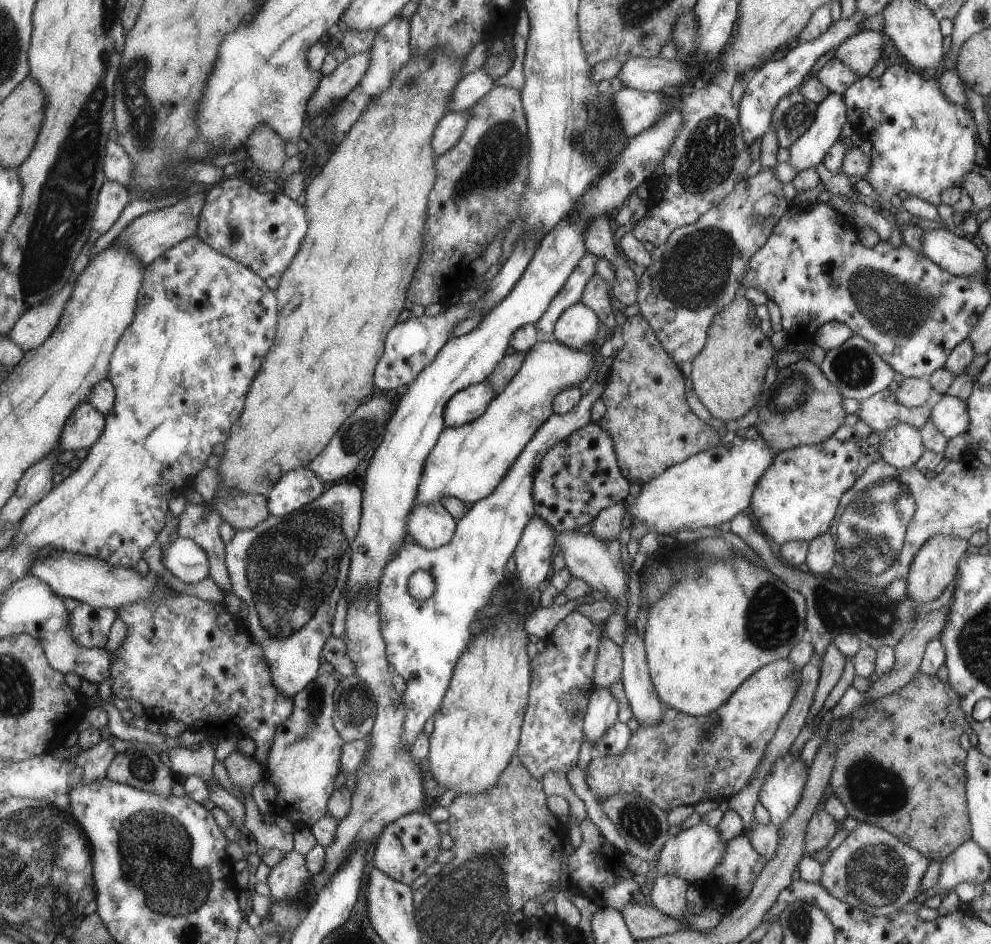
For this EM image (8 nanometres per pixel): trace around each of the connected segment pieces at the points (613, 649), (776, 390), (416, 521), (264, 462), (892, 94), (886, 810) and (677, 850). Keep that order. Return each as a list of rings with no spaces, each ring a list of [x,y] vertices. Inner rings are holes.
[[[605,633],[601,636],[595,657],[594,685],[596,689],[607,689],[620,678],[622,650]]]
[[[801,358],[797,362],[779,369],[776,378],[778,383],[772,383],[767,390],[759,393],[757,397],[756,408],[758,415],[754,424],[757,432],[770,445],[770,449],[774,453],[820,443],[843,425],[843,417],[846,413],[841,407],[842,395],[838,388],[830,380],[826,379],[822,369],[813,362]]]
[[[428,502],[414,505],[407,519],[408,539],[418,542],[424,549],[436,549],[442,544],[449,543],[457,527],[456,520],[439,502]]]
[[[438,49],[437,51],[430,51],[429,53],[424,53],[423,55],[419,55],[416,57],[410,57],[410,60],[407,64],[404,65],[402,69],[398,72],[397,75],[391,80],[391,84],[389,87],[386,88],[385,91],[376,95],[375,97],[371,97],[372,100],[368,103],[367,108],[364,109],[362,114],[360,115],[359,120],[352,125],[349,132],[346,133],[346,136],[342,138],[340,144],[334,148],[334,151],[330,154],[329,158],[325,161],[325,164],[317,170],[319,173],[309,182],[308,186],[305,188],[301,201],[303,203],[304,208],[306,209],[306,216],[309,218],[309,222],[307,223],[307,230],[305,234],[305,238],[303,238],[301,242],[301,247],[297,254],[291,259],[289,266],[279,274],[278,277],[278,284],[275,288],[275,296],[278,297],[278,303],[283,305],[283,313],[279,314],[279,328],[275,329],[274,334],[274,343],[271,344],[269,350],[265,354],[265,358],[262,360],[262,366],[259,367],[257,375],[254,376],[253,382],[250,384],[249,390],[246,392],[245,403],[243,403],[242,411],[238,416],[235,424],[233,427],[230,428],[230,440],[227,439],[225,443],[223,443],[223,454],[220,458],[215,460],[214,468],[216,472],[219,474],[219,483],[217,490],[221,491],[227,490],[232,491],[233,493],[247,493],[247,494],[258,494],[258,495],[267,495],[271,490],[273,490],[274,484],[277,482],[277,479],[281,478],[281,476],[285,475],[286,472],[293,470],[294,468],[299,467],[306,467],[307,464],[311,462],[311,459],[314,456],[317,456],[319,452],[323,451],[326,448],[326,444],[330,442],[331,438],[333,438],[335,431],[338,430],[339,427],[345,422],[346,418],[353,412],[357,407],[359,402],[363,400],[363,396],[365,394],[369,394],[371,392],[371,388],[373,388],[373,382],[371,382],[371,376],[374,376],[373,368],[377,366],[377,360],[379,360],[379,356],[383,354],[383,340],[385,340],[385,334],[389,332],[389,328],[397,322],[397,314],[401,312],[401,308],[403,308],[403,302],[405,302],[405,290],[407,290],[407,284],[409,284],[409,280],[411,280],[411,272],[413,272],[413,268],[415,268],[415,264],[417,264],[417,258],[419,258],[419,246],[421,246],[421,226],[423,226],[423,220],[425,220],[425,206],[427,206],[427,194],[429,194],[429,190],[431,190],[431,186],[433,186],[433,180],[435,180],[435,169],[434,169],[434,149],[431,146],[431,139],[433,138],[434,128],[437,126],[439,119],[442,118],[443,115],[446,114],[448,107],[446,106],[447,101],[450,99],[451,91],[454,90],[454,86],[458,83],[458,80],[461,79],[460,70],[461,65],[463,65],[463,61],[459,61],[455,56],[450,57],[444,54],[443,50]]]
[[[893,64],[888,66],[878,77],[870,77],[868,74],[859,77],[853,84],[842,93],[843,102],[849,108],[846,111],[846,120],[848,123],[853,124],[853,130],[860,134],[862,140],[868,140],[871,144],[871,154],[870,154],[870,165],[868,171],[862,176],[871,186],[872,189],[877,194],[880,201],[895,200],[898,192],[907,192],[909,196],[917,196],[933,206],[937,206],[941,202],[941,194],[943,190],[950,186],[959,187],[962,183],[963,178],[967,173],[973,170],[973,160],[975,160],[975,124],[971,120],[971,114],[967,116],[967,111],[963,106],[957,106],[957,104],[952,103],[947,96],[945,96],[940,88],[938,79],[935,77],[927,78],[923,80],[917,72],[911,72],[907,70],[905,66],[899,66],[899,64]]]
[[[920,670],[917,671],[912,679],[891,694],[879,697],[876,701],[867,702],[854,710],[850,716],[850,727],[843,733],[841,740],[836,748],[835,762],[831,769],[831,776],[828,785],[832,794],[837,796],[841,804],[846,808],[847,816],[854,818],[857,823],[869,823],[888,833],[895,835],[911,848],[923,853],[923,856],[931,857],[932,861],[941,862],[950,852],[953,852],[961,843],[965,843],[967,838],[972,835],[969,832],[969,809],[966,807],[966,751],[959,745],[959,736],[969,729],[963,712],[959,710],[959,695],[953,687],[939,680],[937,675],[927,676]]]
[[[699,822],[686,830],[680,830],[675,836],[669,836],[657,853],[652,867],[655,867],[657,876],[673,875],[682,878],[685,882],[695,884],[715,868],[722,859],[725,848],[726,843],[719,836],[718,829]]]

